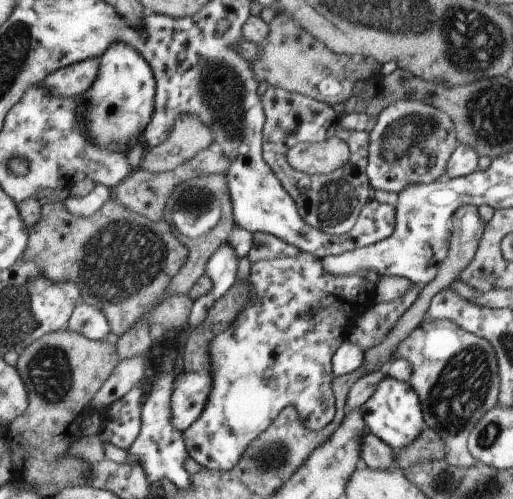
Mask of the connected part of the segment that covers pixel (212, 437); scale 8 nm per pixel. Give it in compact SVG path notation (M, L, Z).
M301 254L297 256L297 258L283 257L271 260L260 260L257 264L252 264L248 277L248 283L249 286L251 286L251 296L249 296L247 304L245 304L243 310L239 312L239 316L235 318L235 322L233 322L229 328L217 334L215 338L209 342L209 358L211 358L209 376L211 376L211 380L213 380L213 386L211 386L211 392L209 392L209 398L207 398L207 404L205 404L201 416L182 432L183 442L185 442L185 448L187 448L189 458L193 458L195 462L201 464L205 469L227 471L235 468L249 444L259 438L261 432L265 432L271 422L277 418L281 410L287 407L294 407L297 418L307 430L318 431L324 426L327 426L327 424L333 420L336 412L336 400L332 391L332 380L335 377L332 371L333 355L337 352L337 348L347 340L355 323L362 316L362 314L357 311L355 305L369 304L367 294L372 294L372 301L374 301L374 293L376 292L379 280L381 280L381 274L375 272L375 270L365 270L365 272L357 272L357 274L351 274L351 276L349 276L349 274L347 274L347 276L329 274L329 272L323 270L322 259L315 256L315 254Z

